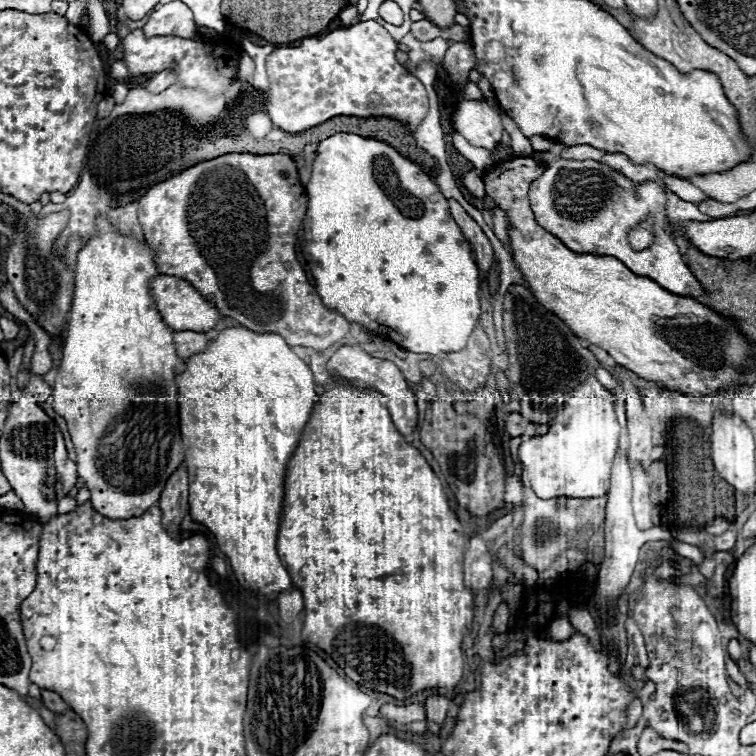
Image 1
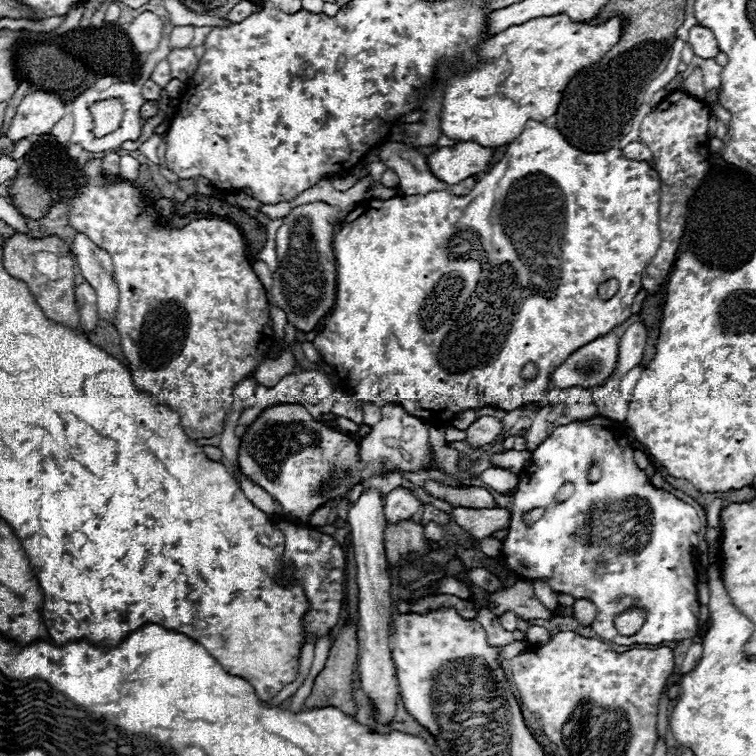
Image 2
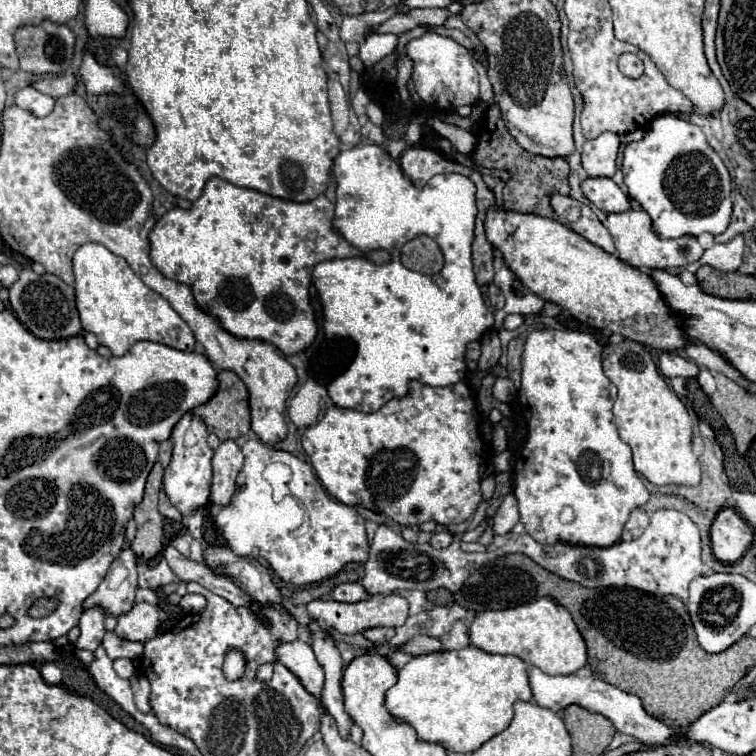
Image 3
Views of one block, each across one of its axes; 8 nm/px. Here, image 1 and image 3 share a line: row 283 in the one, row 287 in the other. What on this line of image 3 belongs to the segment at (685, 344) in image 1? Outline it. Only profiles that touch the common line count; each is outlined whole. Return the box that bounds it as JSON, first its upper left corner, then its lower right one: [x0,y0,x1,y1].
[484,206,686,352]

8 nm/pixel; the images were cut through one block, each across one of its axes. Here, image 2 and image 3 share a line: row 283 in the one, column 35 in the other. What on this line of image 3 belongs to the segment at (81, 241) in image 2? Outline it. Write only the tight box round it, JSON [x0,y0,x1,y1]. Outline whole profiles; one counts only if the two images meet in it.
[16,86,54,116]

